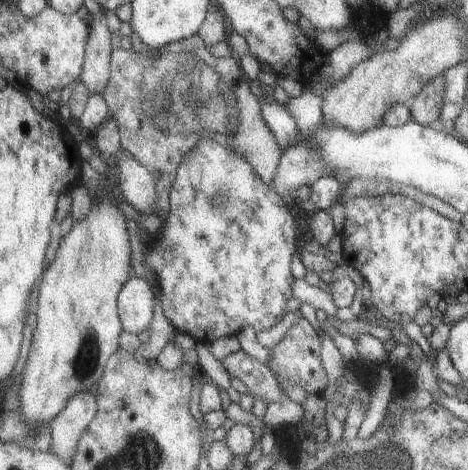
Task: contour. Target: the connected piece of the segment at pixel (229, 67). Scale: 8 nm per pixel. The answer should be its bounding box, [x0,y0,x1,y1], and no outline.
[102,34,282,221]

